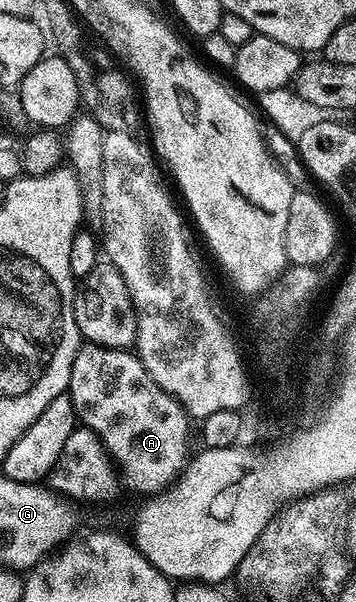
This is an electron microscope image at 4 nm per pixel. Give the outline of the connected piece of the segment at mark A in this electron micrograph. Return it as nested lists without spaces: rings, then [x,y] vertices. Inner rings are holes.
[[[81,342],[70,369],[66,392],[76,410],[76,418],[102,441],[112,456],[125,488],[133,487],[143,493],[155,493],[175,482],[190,459],[188,451],[188,423],[190,416],[170,393],[166,393],[146,373],[140,356],[131,350],[110,349],[97,343]]]

